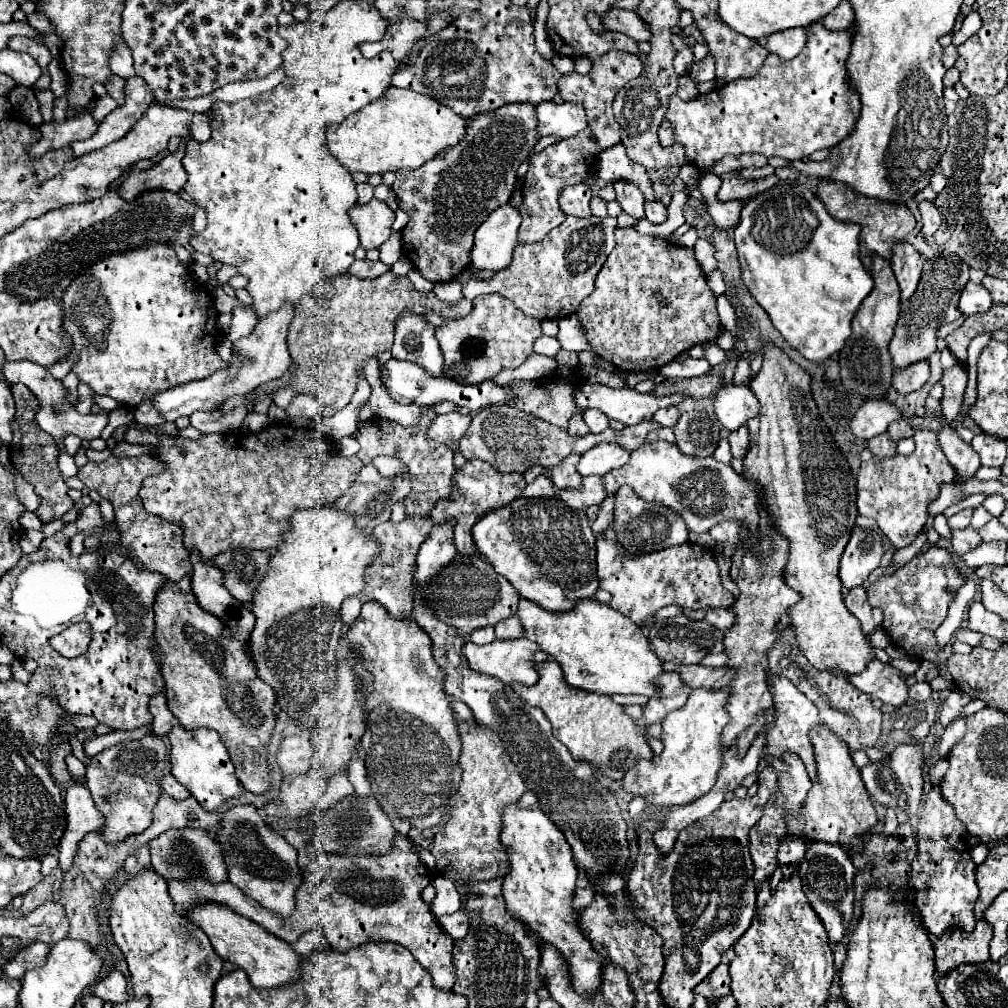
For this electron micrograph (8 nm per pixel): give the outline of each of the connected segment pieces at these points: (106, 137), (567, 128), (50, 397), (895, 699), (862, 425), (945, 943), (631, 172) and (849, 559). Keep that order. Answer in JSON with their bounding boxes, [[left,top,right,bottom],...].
[[72,77,154,157],[536,101,586,139],[4,361,108,441],[846,659,908,707],[850,399,904,439],[934,919,992,973],[594,145,654,201],[839,527,884,589]]

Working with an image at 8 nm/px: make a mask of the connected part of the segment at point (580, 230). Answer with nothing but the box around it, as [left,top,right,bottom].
[456,217,616,321]

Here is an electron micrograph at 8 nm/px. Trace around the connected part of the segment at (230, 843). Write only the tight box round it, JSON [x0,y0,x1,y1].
[214,805,302,917]

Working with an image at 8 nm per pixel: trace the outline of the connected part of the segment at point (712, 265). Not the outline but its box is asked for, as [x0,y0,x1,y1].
[694,239,716,275]

